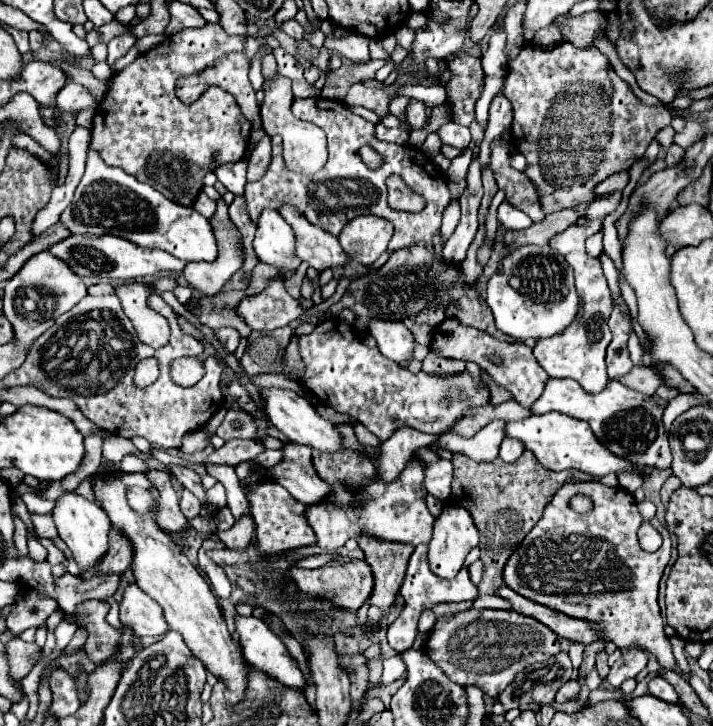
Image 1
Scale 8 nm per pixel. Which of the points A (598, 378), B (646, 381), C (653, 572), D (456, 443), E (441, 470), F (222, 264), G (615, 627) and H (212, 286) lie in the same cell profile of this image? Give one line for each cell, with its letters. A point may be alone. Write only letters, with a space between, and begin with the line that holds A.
A
B
C G
D
E
F H

